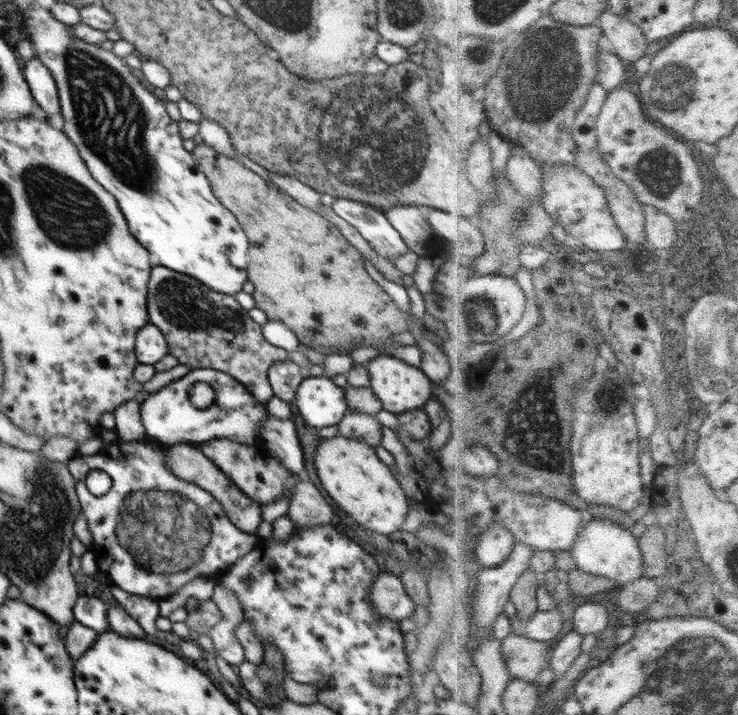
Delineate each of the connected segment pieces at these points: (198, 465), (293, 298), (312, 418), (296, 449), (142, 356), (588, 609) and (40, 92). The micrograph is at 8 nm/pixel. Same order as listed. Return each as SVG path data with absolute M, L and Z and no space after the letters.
M142 436L138 441L154 447L158 451L164 447L166 449L165 464L167 464L167 468L176 478L187 480L204 490L208 490L222 505L226 516L236 528L256 535L257 528L263 520L261 505L248 498L207 456L204 456L200 448L194 448L193 445L190 446L186 443L166 446L166 444L160 444L152 440L149 436Z
M206 144L196 145L196 148L192 151L192 154L195 158L195 162L199 165L200 170L208 177L210 185L212 186L212 193L214 197L220 201L224 207L232 211L232 214L235 214L237 221L240 223L240 226L244 229L246 236L249 240L249 249L248 256L250 258L250 263L247 267L247 277L250 282L254 284L255 291L252 294L255 300L255 306L263 310L267 314L269 320L280 320L282 321L292 332L295 332L295 335L299 338L301 346L314 348L317 351L322 352L324 355L332 354L329 352L329 348L336 347L339 352L338 354L348 354L350 352L350 342L352 340L357 340L358 338L382 338L380 345L370 344L370 346L378 348L386 347L395 347L396 344L390 339L396 334L401 332L408 332L409 324L407 323L407 318L405 314L401 311L400 308L396 306L396 303L392 300L392 297L384 292L384 289L374 281L372 277L369 276L369 273L366 271L365 265L363 264L363 258L358 250L350 244L350 242L340 233L340 230L336 226L330 223L327 219L324 219L322 215L316 213L308 207L300 205L296 200L292 199L288 194L282 193L272 182L269 182L265 179L262 179L256 172L248 170L246 166L243 166L240 162L230 159L224 155L220 155L216 150L210 148Z
M305 375L292 402L302 418L316 428L338 425L349 411L344 389L326 376Z
M266 410L265 420L259 425L260 442L268 447L276 461L294 474L304 470L304 456L300 448L300 440L296 436L296 426L292 420L280 420L272 417Z
M147 322L135 338L135 355L140 364L153 365L169 354L169 348L157 326Z
M595 598L590 604L577 607L574 616L574 629L582 636L589 634L598 636L610 626L610 612L602 604L601 598Z
M34 55L26 62L23 75L29 84L33 99L40 105L48 116L61 112L57 86L50 70Z

